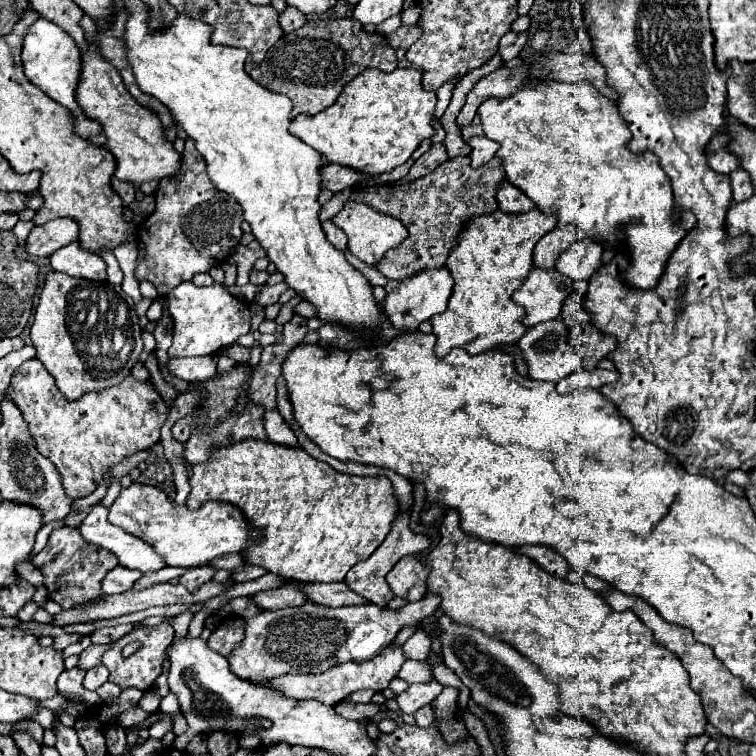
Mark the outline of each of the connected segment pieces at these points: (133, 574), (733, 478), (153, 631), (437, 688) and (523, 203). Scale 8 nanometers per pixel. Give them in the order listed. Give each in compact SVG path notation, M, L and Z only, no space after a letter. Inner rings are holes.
M116 566L102 580L102 592L108 594L108 596L110 594L122 594L122 592L130 590L140 576L142 574L138 570L132 570L132 568L126 568L126 566Z
M732 470L732 472L728 472L724 478L724 484L726 482L730 482L730 484L736 484L736 486L740 486L740 488L746 488L750 482L750 476L748 476L748 472L744 472L744 470Z
M166 622L158 624L158 626L134 628L130 634L126 634L122 640L118 640L118 644L114 644L114 648L110 648L110 652L106 652L106 658L102 658L102 664L110 670L110 682L116 682L120 688L126 688L126 686L136 686L140 690L152 688L154 680L162 672L162 656L164 656L166 648L170 646L172 638L174 638L174 628ZM132 640L138 640L142 646L132 656L124 658L122 648Z
M432 678L430 682L422 682L422 684L410 684L408 690L404 690L400 696L396 696L398 706L402 712L406 714L414 714L418 708L430 704L430 700L434 700L434 696L438 696L438 692L442 692L442 684Z
M506 180L502 182L502 188L498 190L496 200L498 200L498 208L506 214L524 214L524 212L530 212L532 208L536 208L536 204L528 196L524 196L522 190L518 190L516 186L512 186Z

